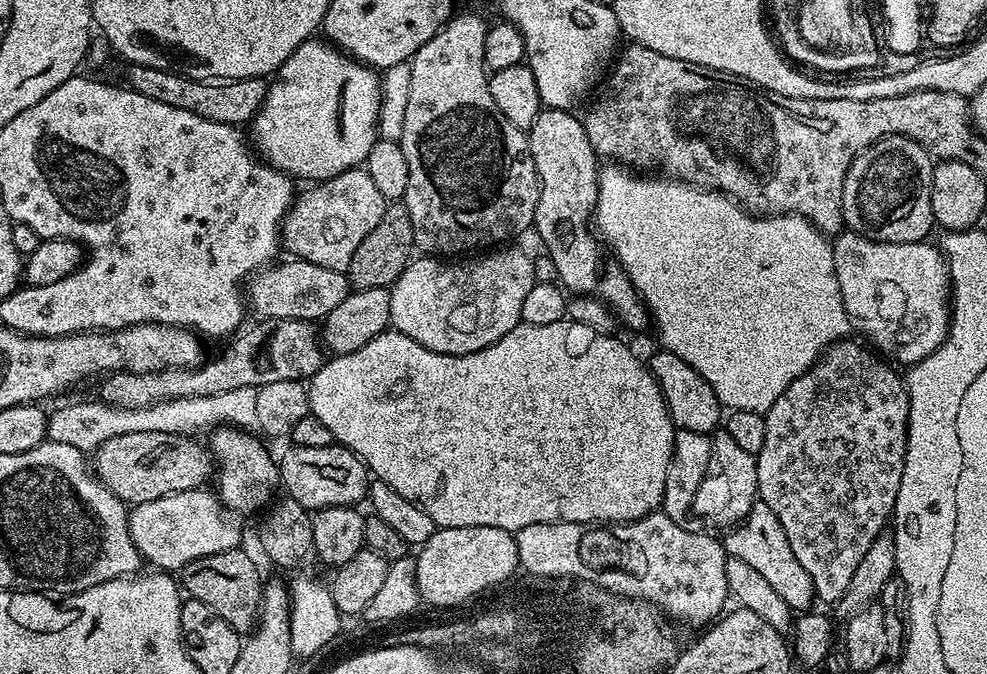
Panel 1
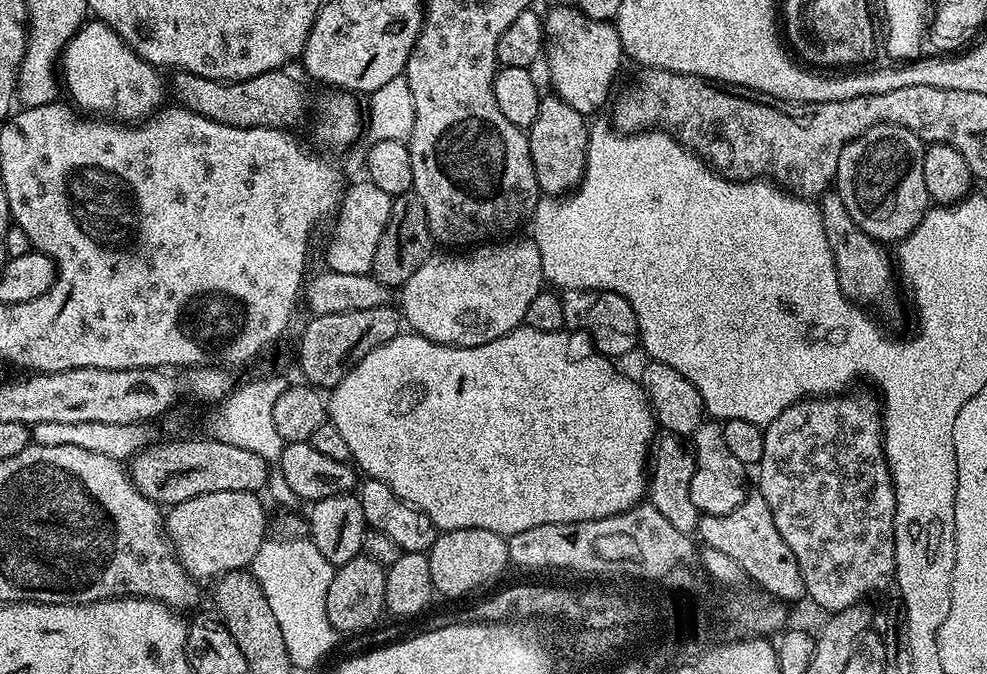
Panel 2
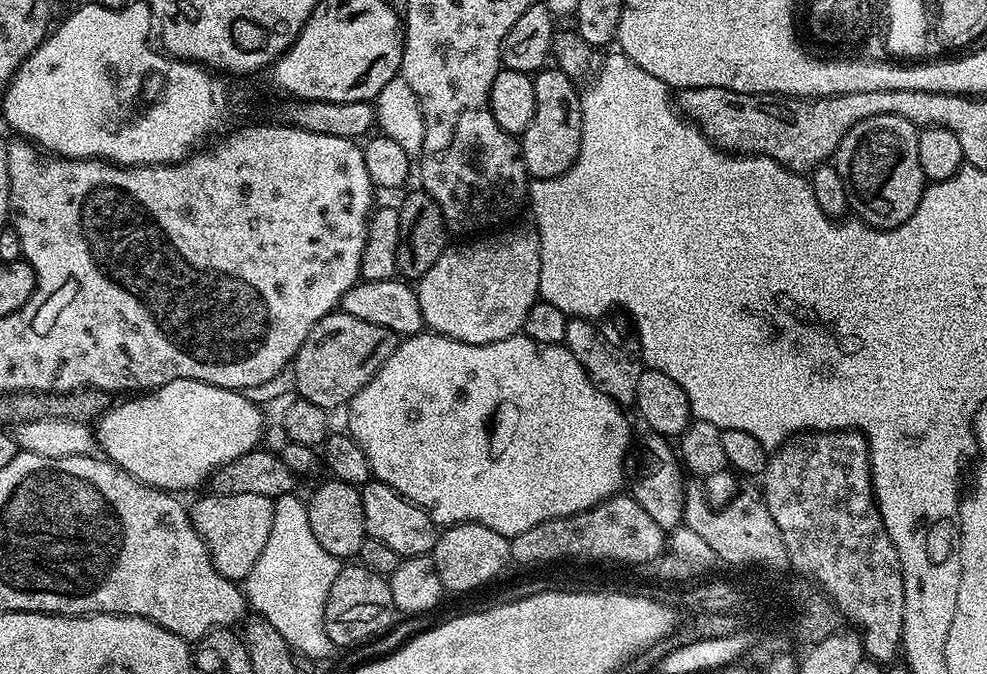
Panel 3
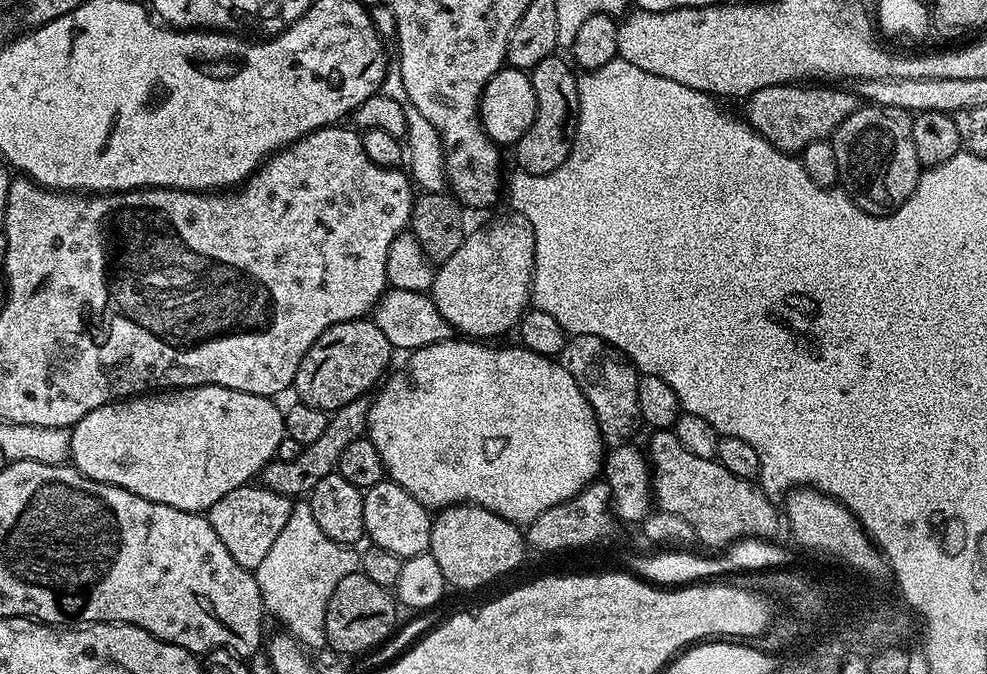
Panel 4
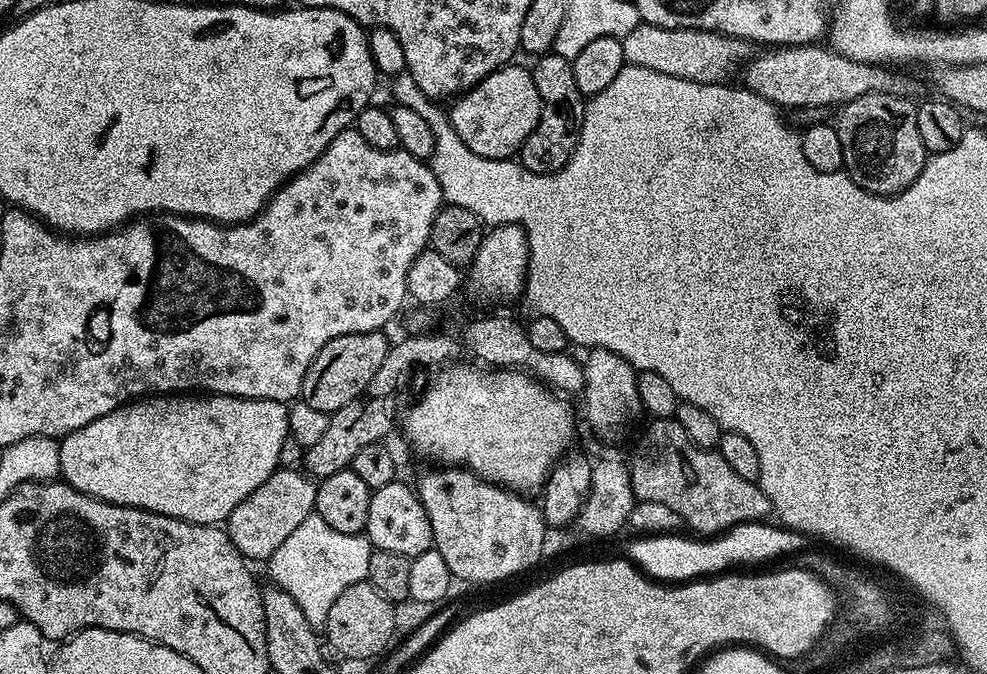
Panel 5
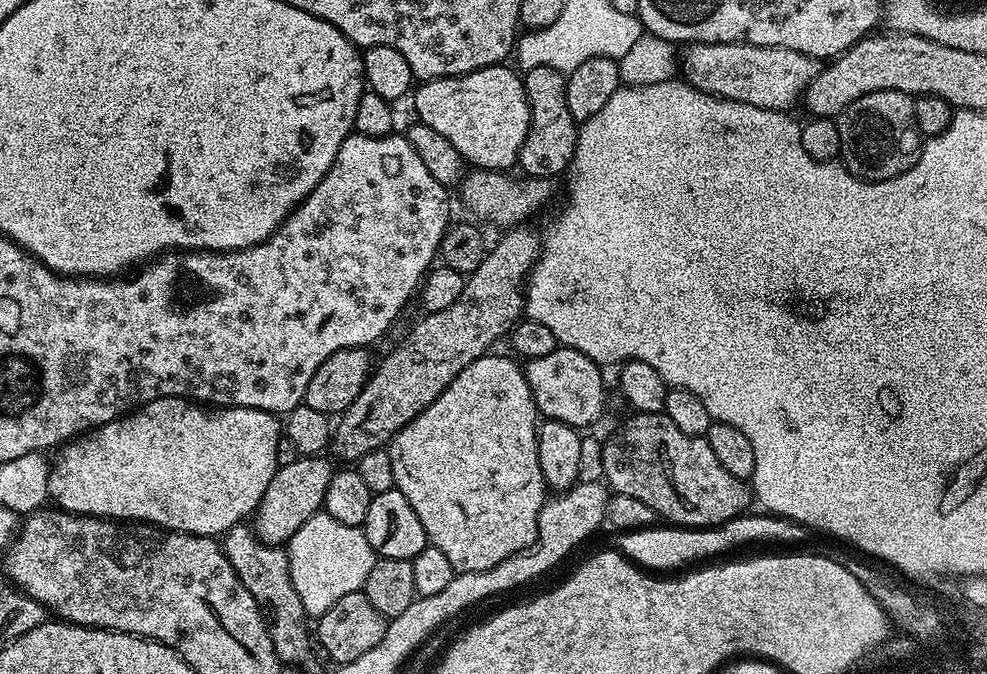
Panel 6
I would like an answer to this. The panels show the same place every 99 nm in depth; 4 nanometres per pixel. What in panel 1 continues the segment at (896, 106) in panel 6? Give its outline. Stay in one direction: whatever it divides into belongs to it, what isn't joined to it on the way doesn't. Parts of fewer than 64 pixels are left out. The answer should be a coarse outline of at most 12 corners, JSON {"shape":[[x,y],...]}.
{"shape":[[905,136],[857,156],[844,223],[921,243],[934,228],[933,157]]}

